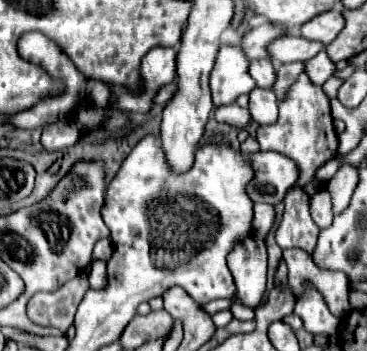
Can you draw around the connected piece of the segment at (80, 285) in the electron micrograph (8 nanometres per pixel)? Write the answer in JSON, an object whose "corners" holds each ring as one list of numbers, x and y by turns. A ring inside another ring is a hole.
{"corners":[[82,271,54,293,36,293,28,301,28,317,36,325,56,327,66,333,66,329,74,321,76,307,80,305,88,289,88,275]]}

